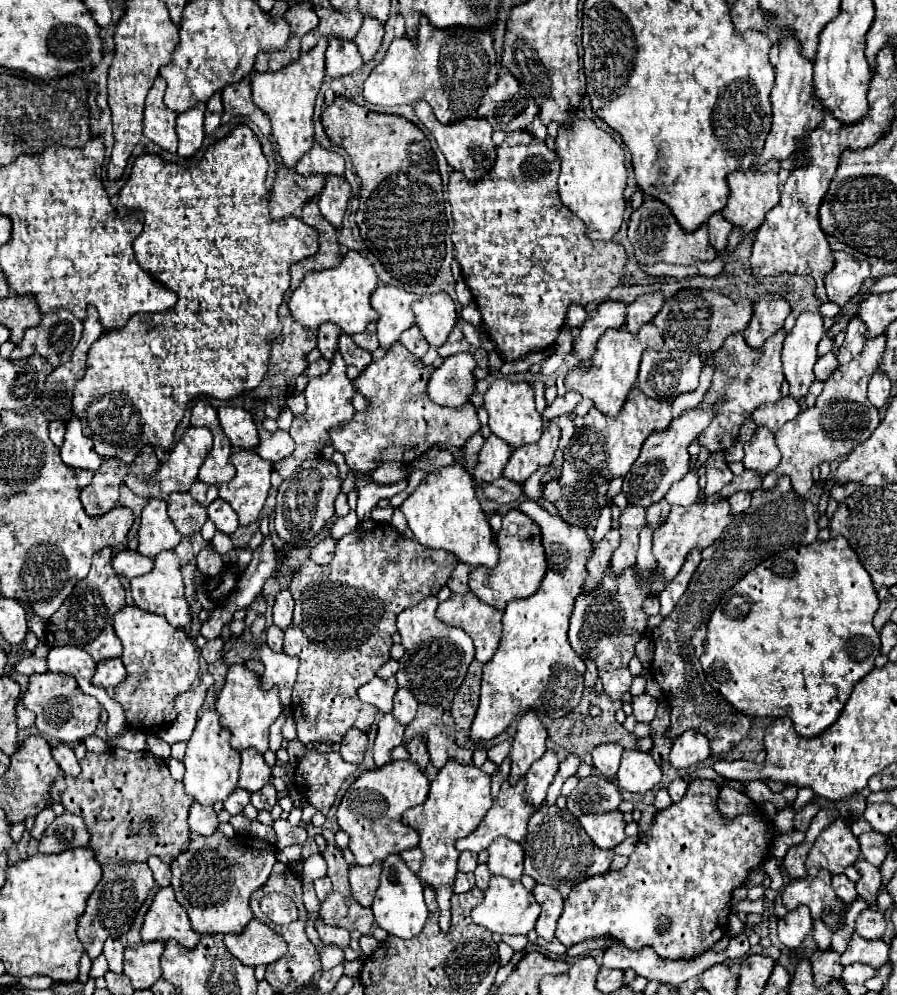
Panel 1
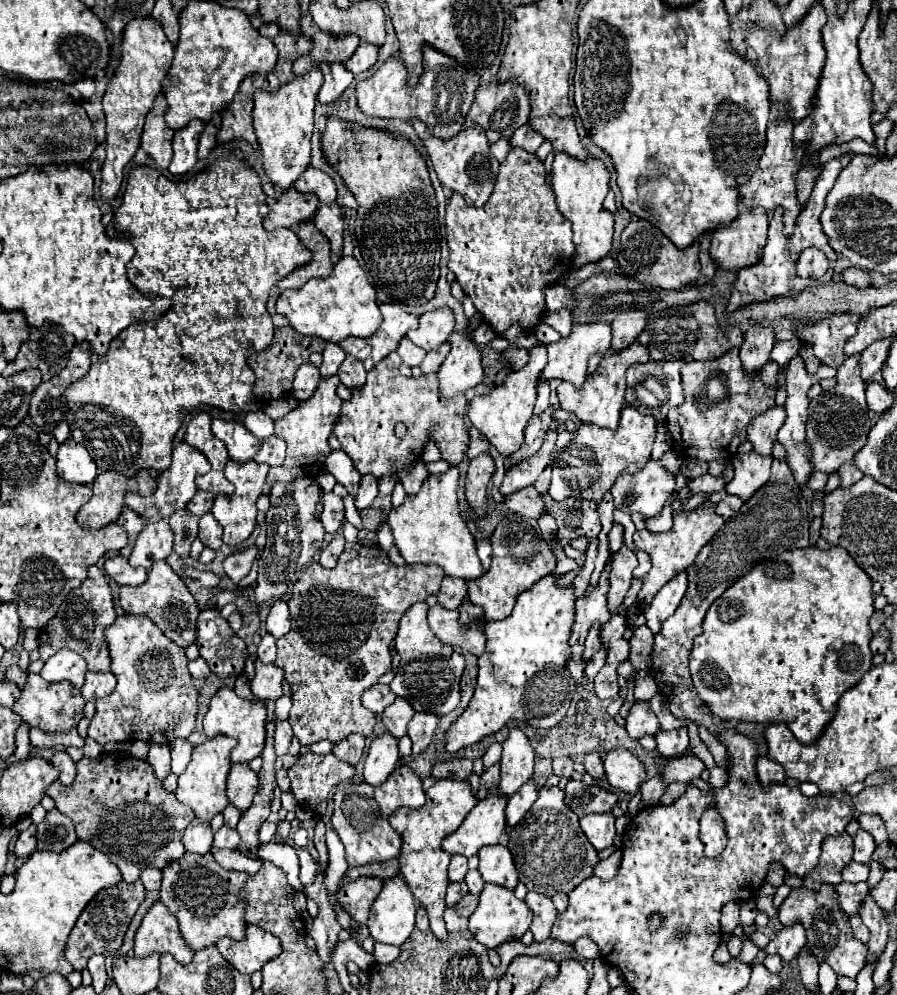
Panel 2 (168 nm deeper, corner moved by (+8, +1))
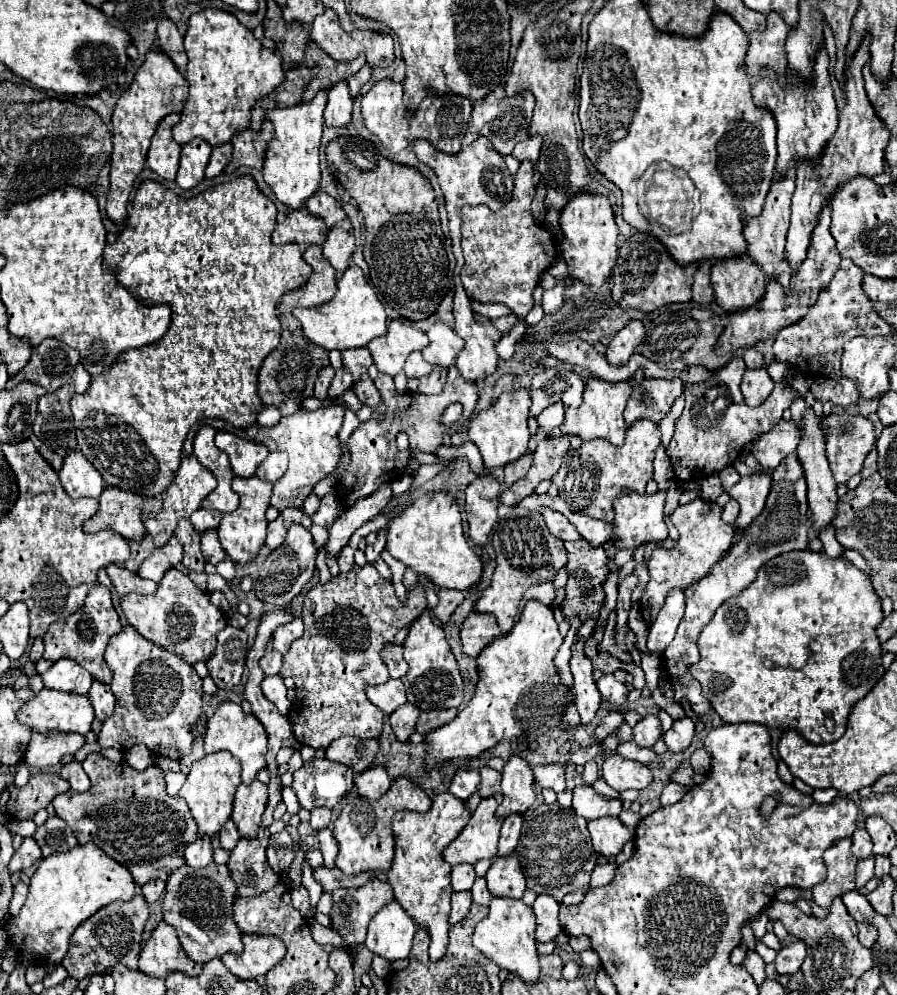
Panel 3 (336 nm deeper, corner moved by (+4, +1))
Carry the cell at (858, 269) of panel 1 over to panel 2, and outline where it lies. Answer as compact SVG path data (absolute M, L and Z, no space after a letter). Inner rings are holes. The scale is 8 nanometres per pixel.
M849 267L843 271L843 281L847 285L853 285L857 289L865 289L865 287L871 287L871 277L867 271L863 269L855 269L855 267Z

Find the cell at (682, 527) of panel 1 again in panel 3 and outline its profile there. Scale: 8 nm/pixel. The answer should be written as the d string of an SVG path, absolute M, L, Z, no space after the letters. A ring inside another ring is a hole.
M695 499L689 505L677 507L671 515L673 525L679 531L679 541L675 543L675 547L671 549L655 549L649 561L649 583L647 589L641 597L641 613L643 619L647 623L651 623L659 609L663 607L665 595L675 589L687 589L691 583L695 583L697 579L703 579L703 575L707 575L707 571L711 569L711 565L715 561L719 561L719 555L723 555L723 551L731 545L733 539L733 527L723 523L721 519L721 507L713 501L705 501L705 499Z

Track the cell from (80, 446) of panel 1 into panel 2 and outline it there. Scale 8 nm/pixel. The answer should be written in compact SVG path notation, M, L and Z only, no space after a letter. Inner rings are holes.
M67 439L57 453L57 475L67 483L91 485L97 477L97 467L83 445Z

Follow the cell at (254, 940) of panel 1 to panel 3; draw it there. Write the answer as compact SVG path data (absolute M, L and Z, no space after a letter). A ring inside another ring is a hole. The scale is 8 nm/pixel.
M243 935L243 953L223 955L227 969L239 979L255 979L275 967L285 955L285 943L275 935Z

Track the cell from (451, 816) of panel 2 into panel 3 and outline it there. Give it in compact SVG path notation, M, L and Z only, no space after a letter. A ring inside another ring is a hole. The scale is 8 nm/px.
M449 791L445 793L439 793L433 797L433 807L427 811L427 813L415 813L415 811L403 811L403 813L397 813L393 817L393 835L395 835L395 859L393 859L393 865L391 869L387 871L387 881L389 885L393 887L395 891L395 899L403 905L403 909L407 909L407 913L415 919L417 925L421 927L427 927L429 935L431 935L431 945L429 945L429 957L433 961L439 961L445 951L447 951L447 943L449 943L449 937L447 937L447 931L449 931L449 911L451 911L451 905L449 905L449 897L451 897L451 879L449 879L449 873L451 873L451 865L443 859L441 851L463 831L463 827L469 823L471 819L471 811L467 809L467 801L451 795Z

